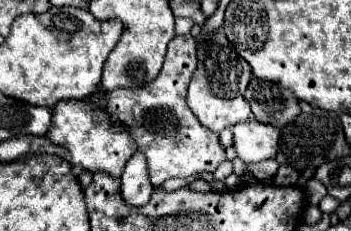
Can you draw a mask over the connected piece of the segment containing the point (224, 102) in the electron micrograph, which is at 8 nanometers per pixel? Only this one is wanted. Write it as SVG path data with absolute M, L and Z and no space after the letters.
M224 30L208 34L206 40L198 46L198 68L188 86L188 108L196 114L202 126L212 132L220 132L238 122L250 120L250 104L246 104L244 92L252 80L252 70L246 60L238 56L234 46L224 36Z

